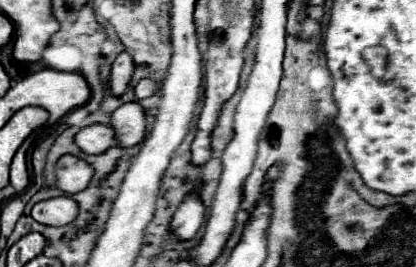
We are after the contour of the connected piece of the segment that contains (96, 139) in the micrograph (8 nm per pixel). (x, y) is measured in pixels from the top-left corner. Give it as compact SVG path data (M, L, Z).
M89 125L75 135L75 143L83 153L99 155L115 145L115 133L107 125Z

